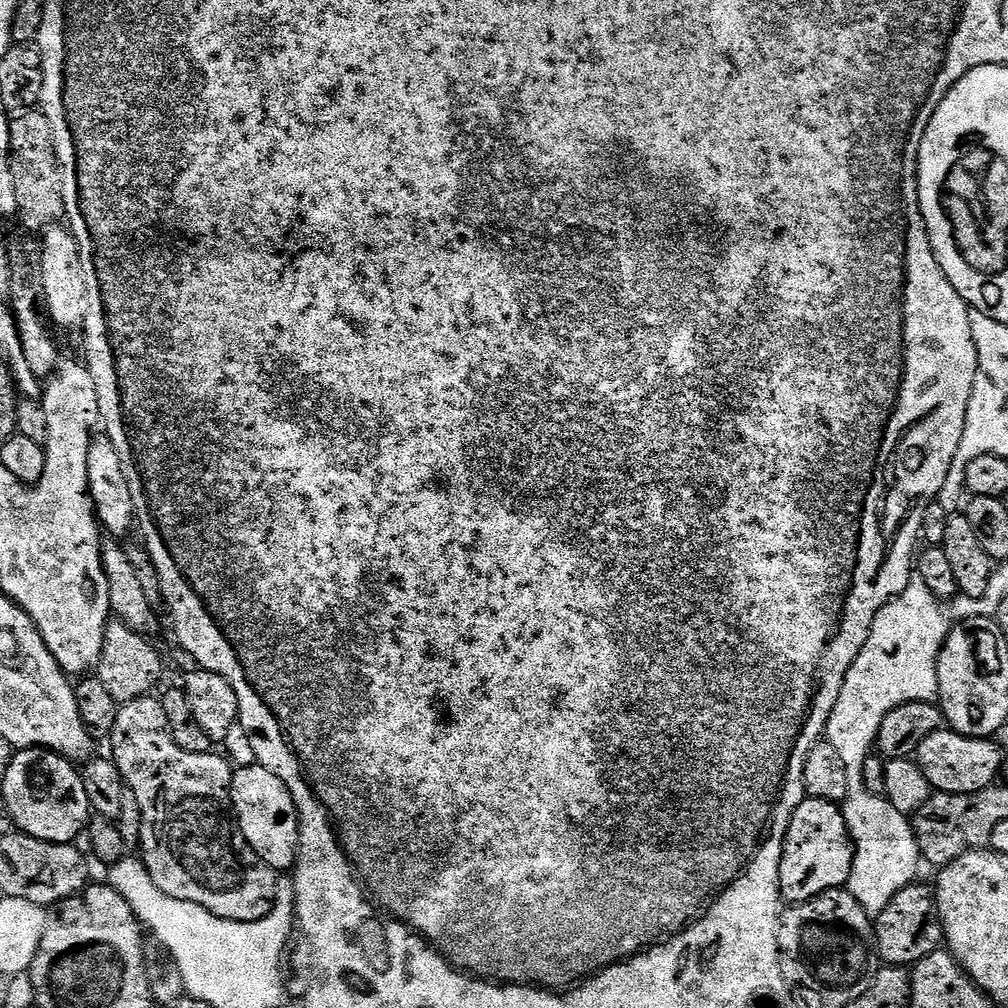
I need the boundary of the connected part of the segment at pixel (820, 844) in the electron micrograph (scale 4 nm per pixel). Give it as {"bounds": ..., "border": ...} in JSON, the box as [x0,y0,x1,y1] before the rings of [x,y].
{"bounds":[780,798,856,905],"border":[[[817,798],[804,800],[794,811],[783,846],[780,898],[785,905],[801,904],[826,890],[847,885],[856,849],[839,803]]]}

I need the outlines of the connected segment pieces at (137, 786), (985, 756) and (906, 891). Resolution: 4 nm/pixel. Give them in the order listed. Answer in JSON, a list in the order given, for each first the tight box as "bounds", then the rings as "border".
[{"bounds":[110,695,278,922],"border":[[[155,695],[143,696],[129,704],[120,705],[120,713],[114,724],[114,730],[110,734],[111,740],[112,752],[110,752],[110,758],[118,766],[127,791],[132,792],[134,798],[138,798],[138,806],[142,810],[142,834],[140,835],[138,848],[139,851],[144,851],[142,859],[150,878],[154,882],[154,886],[158,886],[158,890],[162,890],[162,894],[166,894],[170,898],[178,898],[182,902],[194,902],[198,906],[210,910],[210,914],[214,914],[219,920],[258,922],[262,918],[266,918],[276,901],[278,873],[276,869],[266,866],[266,862],[262,862],[262,858],[258,858],[258,854],[254,854],[254,846],[250,846],[250,842],[246,842],[246,834],[242,834],[240,825],[236,823],[232,806],[233,765],[228,765],[222,757],[216,756],[215,751],[206,754],[190,754],[186,750],[182,750],[182,746],[178,746],[178,742],[174,742],[174,738],[170,734],[163,699],[157,698]]]},{"bounds":[914,730,1004,794],"border":[[[941,730],[930,734],[930,738],[926,738],[922,746],[918,746],[914,759],[936,792],[970,794],[986,790],[997,783],[996,775],[1004,764],[1004,752],[996,742],[992,738],[975,740],[972,736]]]},{"bounds":[875,882,945,966],"border":[[[921,882],[906,885],[875,917],[876,950],[881,961],[888,966],[911,966],[926,954],[934,954],[945,943],[944,927],[936,912],[936,898],[931,887]]]}]

